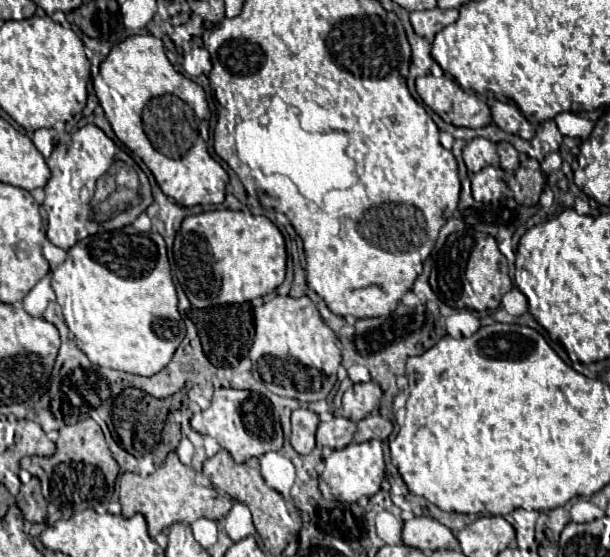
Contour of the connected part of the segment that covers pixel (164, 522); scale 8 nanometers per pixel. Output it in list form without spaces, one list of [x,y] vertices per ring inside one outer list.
[[[169,453],[165,465],[161,465],[153,475],[141,477],[139,473],[123,473],[119,485],[123,517],[133,517],[135,513],[145,515],[151,537],[157,537],[173,523],[193,523],[201,518],[219,520],[232,507],[232,500],[228,496],[220,495],[215,489],[197,485],[195,469],[183,465],[175,453]]]

